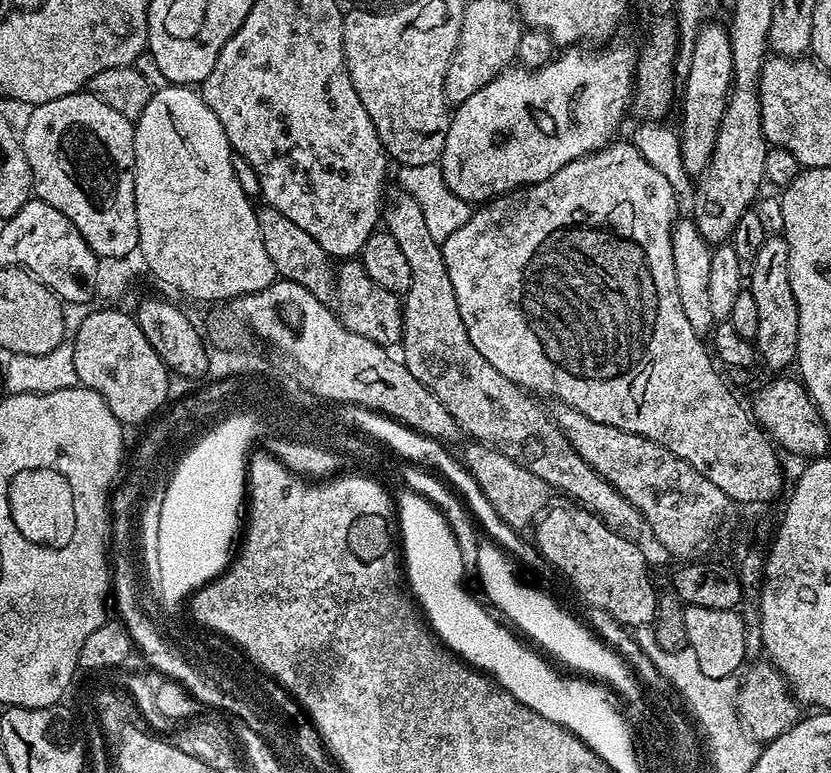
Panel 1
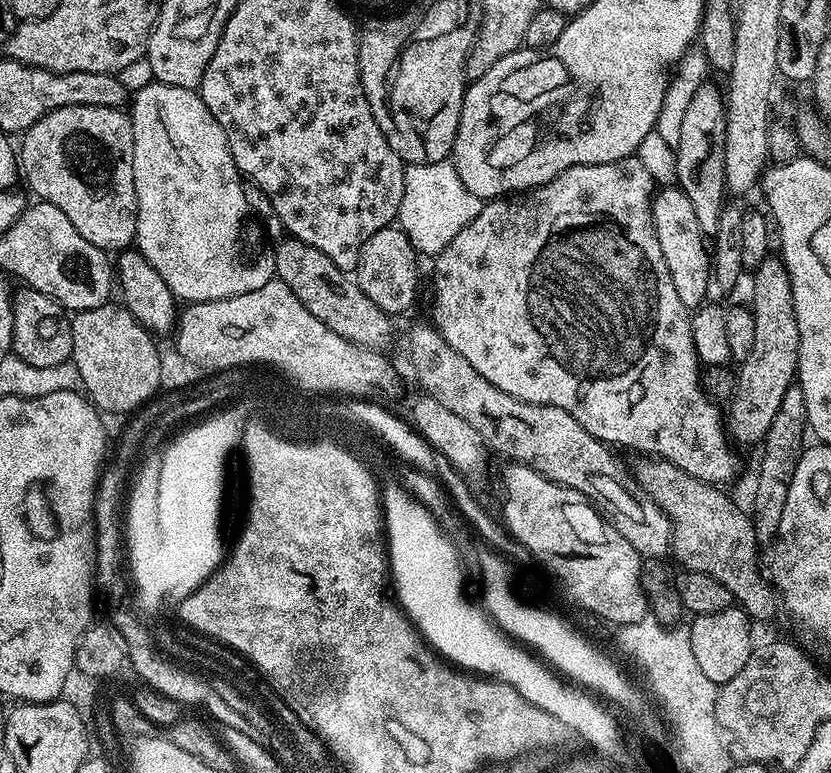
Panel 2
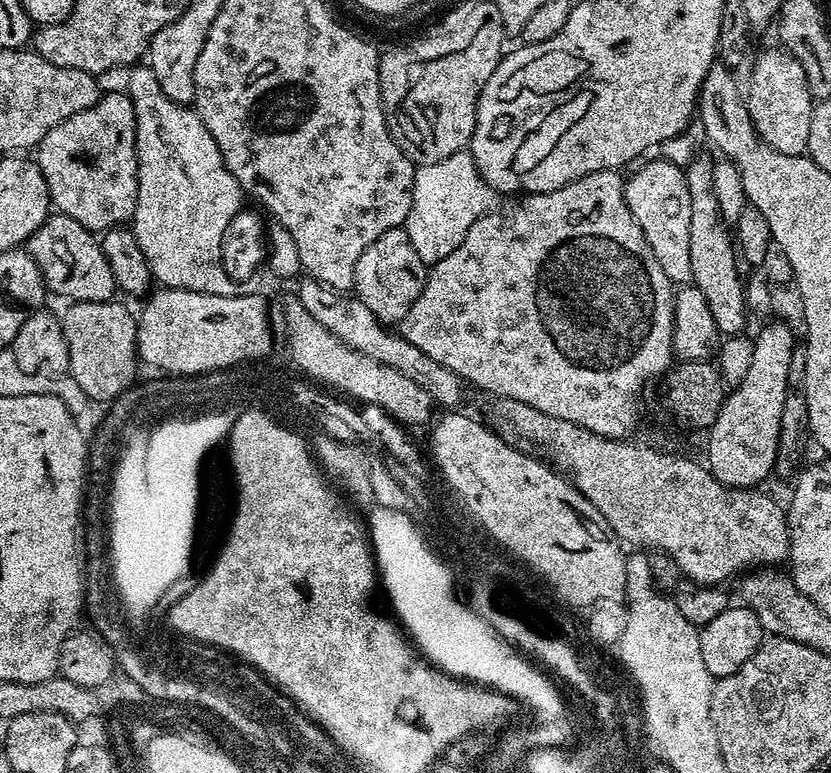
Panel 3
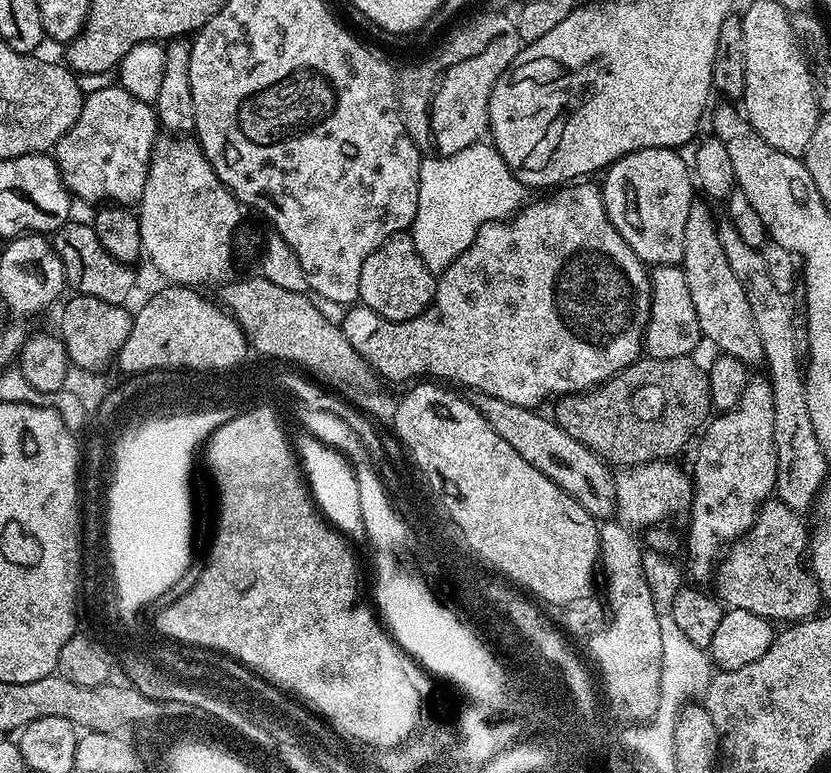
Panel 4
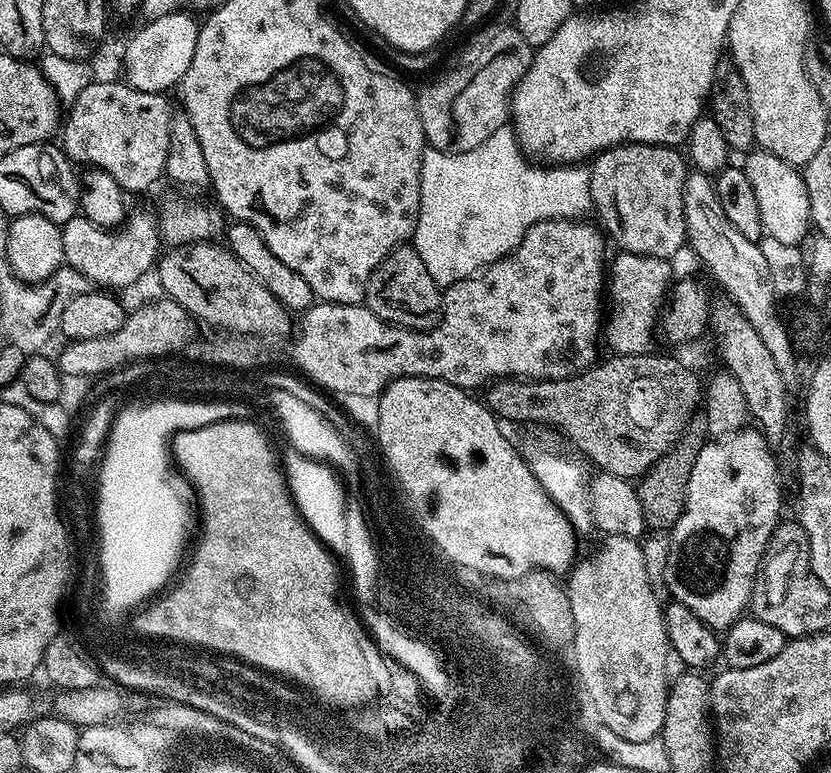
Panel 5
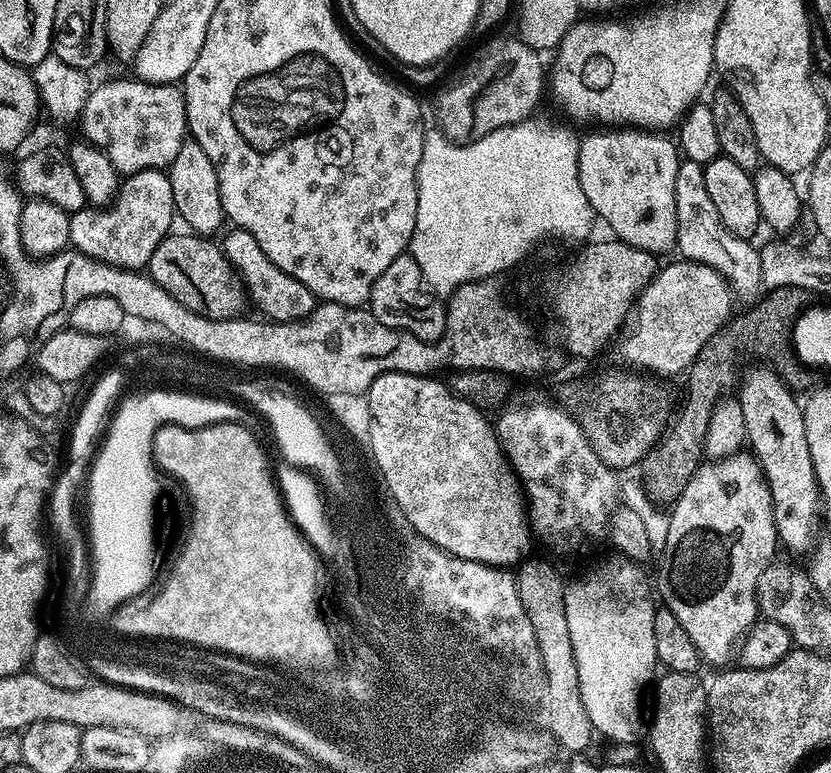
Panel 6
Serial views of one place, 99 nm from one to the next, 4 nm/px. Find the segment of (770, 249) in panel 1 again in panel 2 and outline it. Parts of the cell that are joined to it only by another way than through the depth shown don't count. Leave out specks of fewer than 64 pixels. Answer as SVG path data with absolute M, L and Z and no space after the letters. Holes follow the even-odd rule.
M770 254L751 276L750 307L754 314L754 350L750 350L750 358L739 365L736 389L726 408L726 431L737 445L756 446L766 438L787 388L796 380L800 339L798 318L794 314L792 283L783 259L779 255Z

